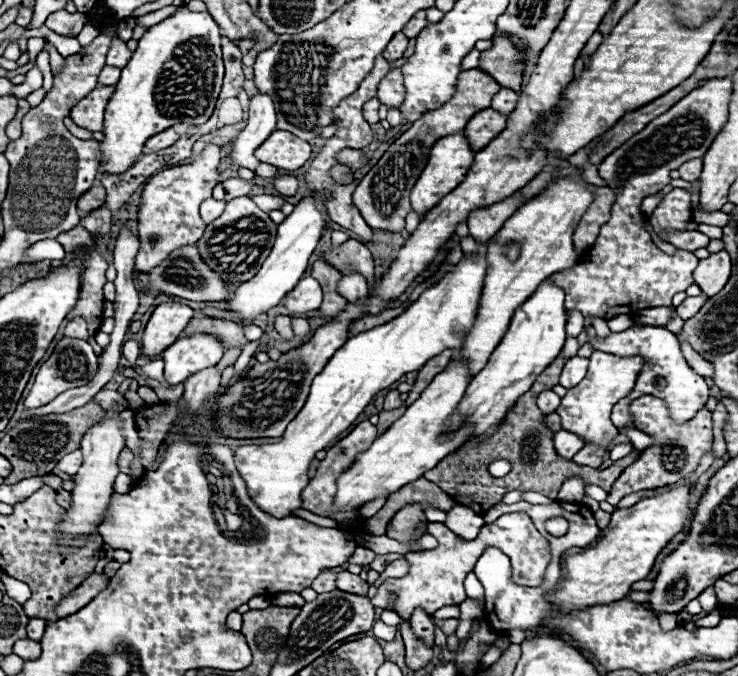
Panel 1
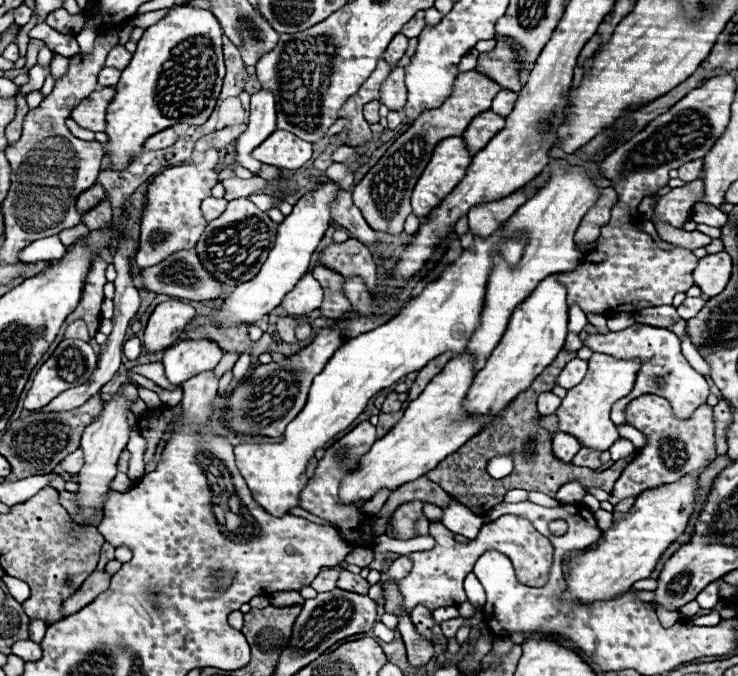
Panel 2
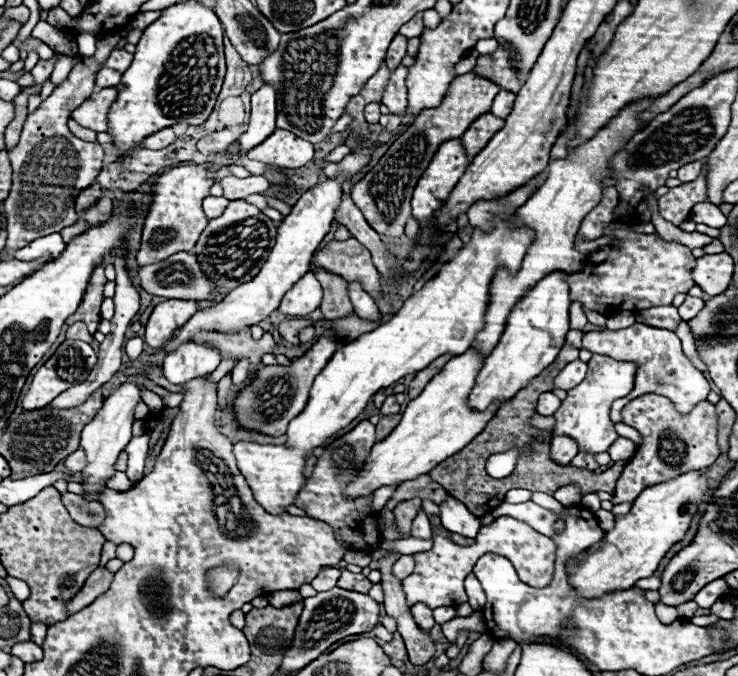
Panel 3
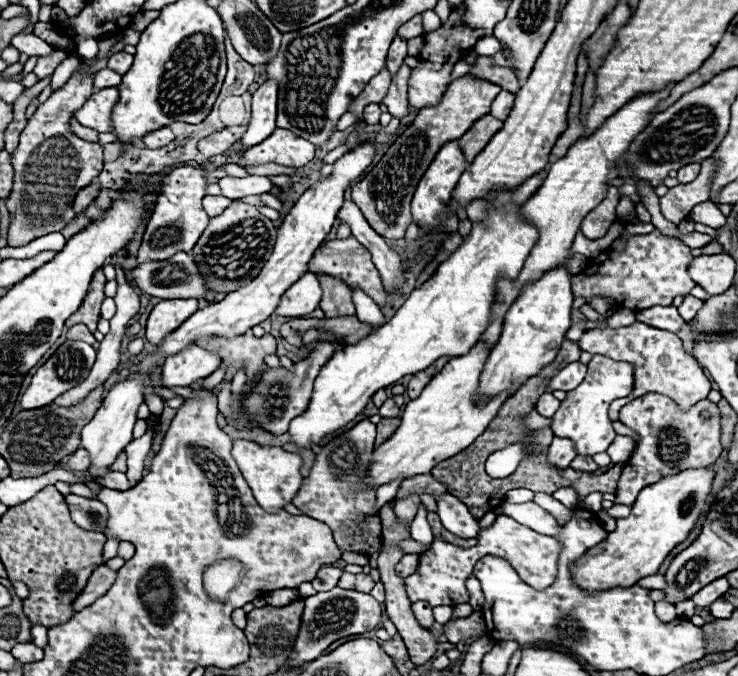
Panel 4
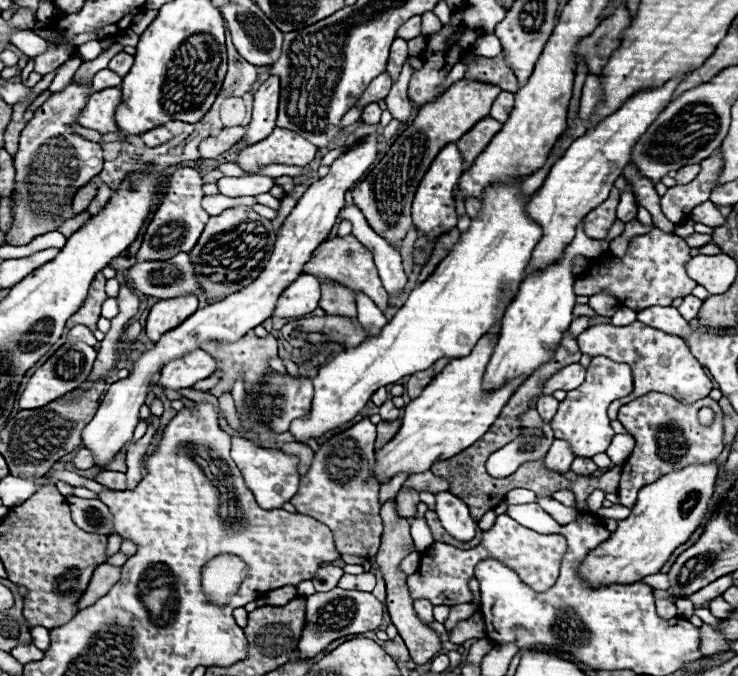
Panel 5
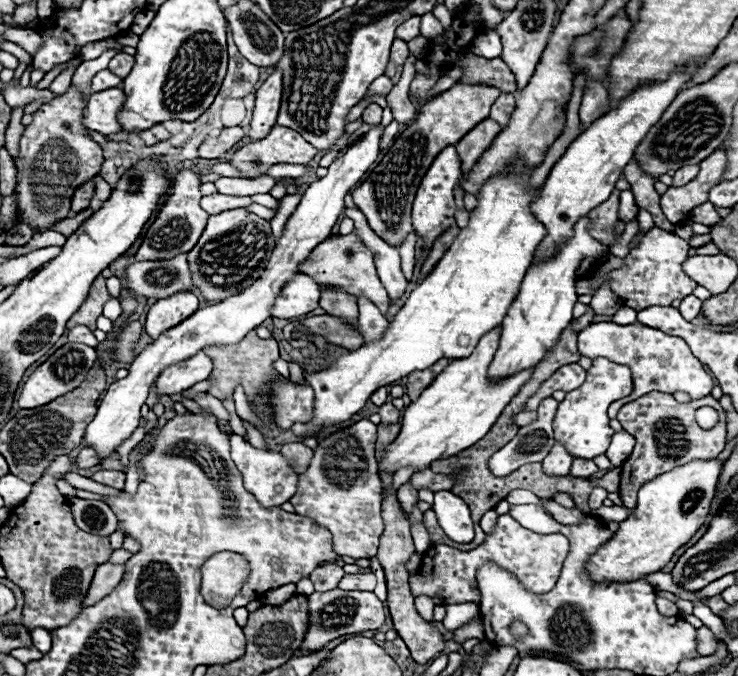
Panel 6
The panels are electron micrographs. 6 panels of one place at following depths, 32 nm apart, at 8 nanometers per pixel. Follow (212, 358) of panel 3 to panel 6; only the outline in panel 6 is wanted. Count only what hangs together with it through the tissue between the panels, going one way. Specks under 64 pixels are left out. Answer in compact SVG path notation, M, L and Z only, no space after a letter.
M200 352L192 356L192 360L184 360L184 364L174 364L172 368L166 368L156 380L156 394L160 394L158 398L170 394L182 394L194 384L208 380L210 372L212 372L212 360L204 352Z

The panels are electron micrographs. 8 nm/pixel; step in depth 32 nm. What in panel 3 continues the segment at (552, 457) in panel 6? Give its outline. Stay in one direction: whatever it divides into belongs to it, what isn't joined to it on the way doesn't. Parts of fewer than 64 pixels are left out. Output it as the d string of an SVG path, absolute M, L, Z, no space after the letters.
M554 436L550 442L550 458L560 466L568 466L576 456L576 442L568 440L568 436Z

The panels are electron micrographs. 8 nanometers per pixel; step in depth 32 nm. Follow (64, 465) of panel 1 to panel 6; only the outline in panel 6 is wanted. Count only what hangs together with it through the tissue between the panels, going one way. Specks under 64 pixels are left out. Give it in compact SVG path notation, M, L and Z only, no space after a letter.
M82 448L78 458L74 460L74 464L78 468L92 468L92 466L100 464L100 456L98 456L98 452L94 448Z

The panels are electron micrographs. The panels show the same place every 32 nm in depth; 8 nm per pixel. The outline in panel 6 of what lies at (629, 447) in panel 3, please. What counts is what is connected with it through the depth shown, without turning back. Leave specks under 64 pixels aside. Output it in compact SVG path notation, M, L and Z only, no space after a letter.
M622 430L622 432L614 434L612 444L610 444L606 456L610 458L612 466L622 466L624 460L632 454L632 450L634 450L634 436Z

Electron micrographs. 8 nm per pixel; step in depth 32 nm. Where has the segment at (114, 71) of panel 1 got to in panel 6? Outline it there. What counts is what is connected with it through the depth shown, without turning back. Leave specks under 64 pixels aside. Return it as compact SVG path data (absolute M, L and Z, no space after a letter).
M100 70L100 72L92 78L90 88L92 88L92 92L102 92L102 90L106 90L106 88L118 88L120 84L122 84L122 80L120 80L118 76L112 76L112 72L108 72L108 70Z

